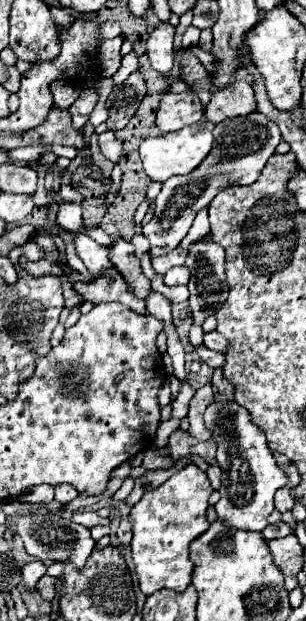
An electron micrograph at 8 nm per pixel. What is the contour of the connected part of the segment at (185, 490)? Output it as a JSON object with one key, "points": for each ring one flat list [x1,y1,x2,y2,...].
{"points":[[186,465,172,475,164,485,148,491,130,511,134,525,132,557,136,573,140,577,140,589,144,595,152,595,160,589,172,589,182,593,190,585,194,563,190,561,190,543,200,537,208,527,206,509,212,495,210,481,196,465]]}

